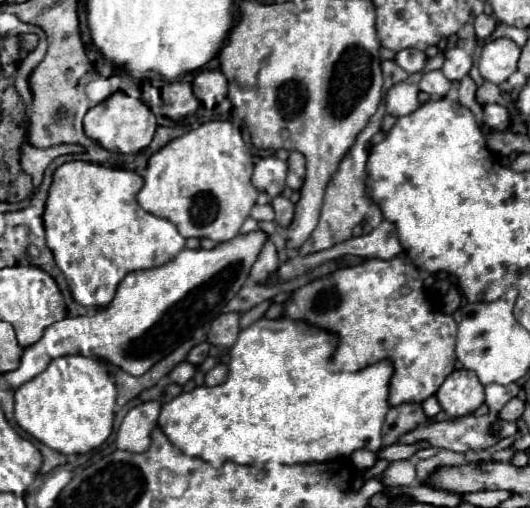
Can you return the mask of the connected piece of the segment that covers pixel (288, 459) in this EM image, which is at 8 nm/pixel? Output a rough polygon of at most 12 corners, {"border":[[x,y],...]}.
{"border":[[261,317],[159,429],[213,467],[379,451],[393,367]]}

